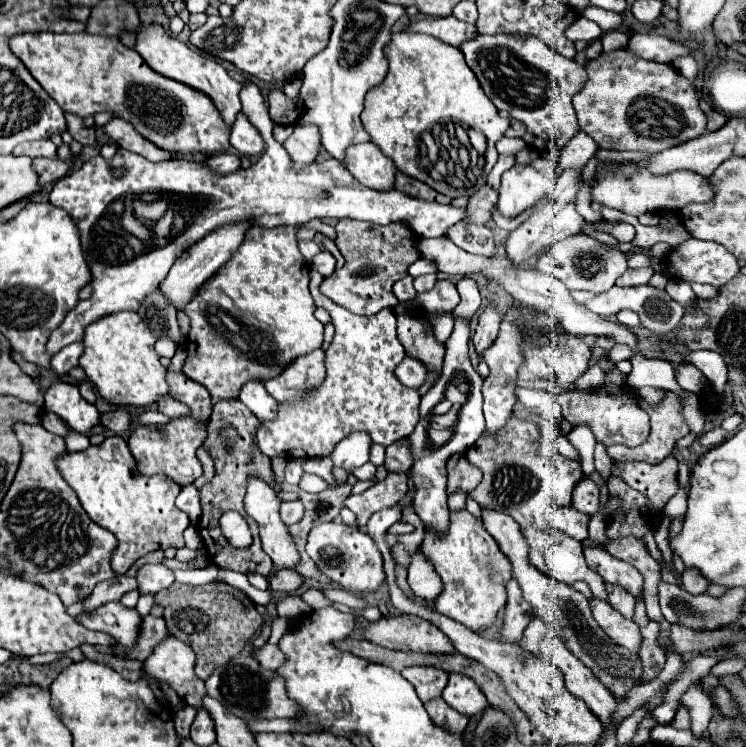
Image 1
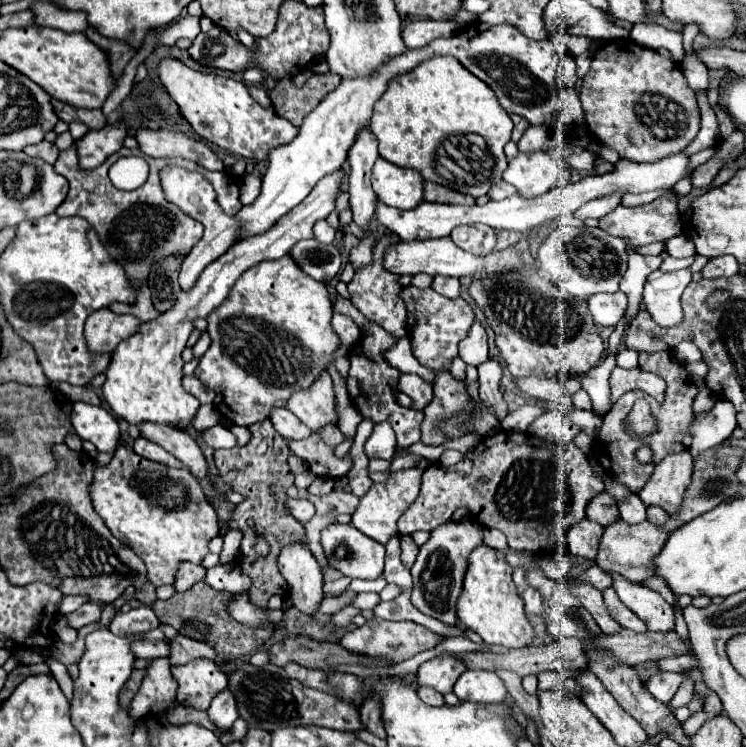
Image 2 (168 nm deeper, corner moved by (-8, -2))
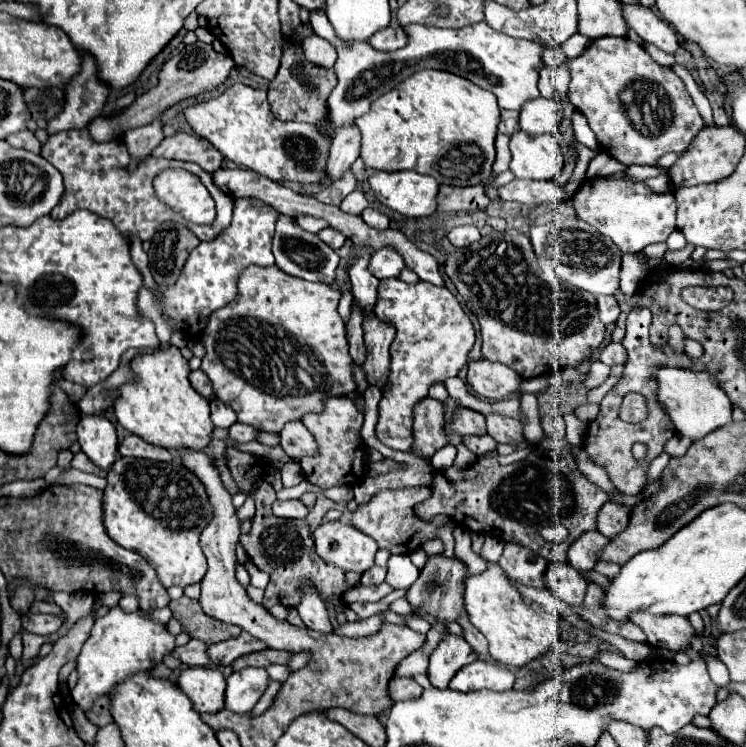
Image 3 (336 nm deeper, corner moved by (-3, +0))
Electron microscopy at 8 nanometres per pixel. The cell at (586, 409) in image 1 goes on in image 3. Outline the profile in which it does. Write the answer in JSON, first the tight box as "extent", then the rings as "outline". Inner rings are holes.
{"extent":[586,360,610,388],"outline":[[[594,360],[592,366],[590,366],[590,372],[588,372],[588,378],[586,378],[586,386],[588,388],[594,388],[598,386],[600,382],[604,382],[610,374],[610,367],[606,364],[602,364],[600,360]]]}

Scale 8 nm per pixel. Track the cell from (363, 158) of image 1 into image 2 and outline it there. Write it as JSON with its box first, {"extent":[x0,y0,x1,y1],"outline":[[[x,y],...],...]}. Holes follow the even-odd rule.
{"extent":[371,158,423,210],"outline":[[[377,158],[371,176],[373,190],[381,202],[399,210],[411,210],[423,200],[423,178],[417,170],[399,168]]]}

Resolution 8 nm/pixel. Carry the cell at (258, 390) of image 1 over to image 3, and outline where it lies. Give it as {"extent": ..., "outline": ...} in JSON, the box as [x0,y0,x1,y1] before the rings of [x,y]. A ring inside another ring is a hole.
{"extent":[280,422,318,460],"outline":[[[288,422],[280,432],[280,446],[292,460],[300,460],[304,456],[316,456],[318,444],[314,436],[308,432],[308,428],[300,422]]]}

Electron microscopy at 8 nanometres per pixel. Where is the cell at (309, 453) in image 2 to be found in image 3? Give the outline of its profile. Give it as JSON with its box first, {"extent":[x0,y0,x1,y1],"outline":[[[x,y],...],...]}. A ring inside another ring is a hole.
{"extent":[298,396,364,488],"outline":[[[344,396],[328,398],[322,414],[306,414],[302,418],[302,424],[314,434],[320,448],[318,456],[302,458],[298,462],[304,472],[304,478],[310,484],[316,484],[320,488],[332,488],[332,486],[348,486],[354,484],[354,480],[360,480],[360,472],[364,468],[364,448],[360,438],[362,422],[364,422],[362,410],[358,410],[356,404]]]}

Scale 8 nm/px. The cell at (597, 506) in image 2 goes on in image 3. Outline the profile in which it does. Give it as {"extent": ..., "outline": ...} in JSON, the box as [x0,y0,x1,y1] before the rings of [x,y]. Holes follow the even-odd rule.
{"extent":[598,502,630,540],"outline":[[[606,502],[604,508],[598,512],[598,530],[612,540],[618,532],[626,528],[628,520],[630,520],[630,508],[614,502]]]}

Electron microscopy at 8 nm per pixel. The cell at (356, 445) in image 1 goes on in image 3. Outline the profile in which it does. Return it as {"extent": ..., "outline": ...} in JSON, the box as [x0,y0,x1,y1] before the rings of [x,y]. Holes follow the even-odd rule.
{"extent":[376,278,474,452],"outline":[[[400,278],[382,280],[378,286],[376,316],[396,328],[396,338],[390,346],[390,376],[380,400],[380,420],[376,424],[376,436],[382,444],[412,452],[412,410],[418,400],[428,396],[428,388],[436,382],[444,382],[456,376],[466,364],[466,356],[474,346],[474,326],[468,314],[462,310],[456,296],[446,286],[434,286],[430,282],[406,284]]]}

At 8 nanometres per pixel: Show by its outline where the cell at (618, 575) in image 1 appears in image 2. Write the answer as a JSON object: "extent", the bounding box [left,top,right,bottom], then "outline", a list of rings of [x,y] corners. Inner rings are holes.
{"extent":[607,572,675,632],"outline":[[[607,572],[613,578],[613,588],[623,600],[627,608],[631,608],[651,632],[667,632],[675,628],[673,622],[673,608],[663,600],[663,596],[645,584],[629,582],[627,578]]]}

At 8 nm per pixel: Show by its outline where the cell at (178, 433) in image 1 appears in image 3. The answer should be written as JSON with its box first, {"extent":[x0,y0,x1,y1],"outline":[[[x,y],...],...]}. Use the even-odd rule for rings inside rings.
{"extent":[118,434,172,462],"outline":[[[130,434],[126,436],[120,446],[118,446],[120,456],[132,456],[132,458],[146,458],[146,460],[160,460],[160,462],[170,462],[172,454],[166,448],[158,448],[152,446],[148,442],[144,442],[142,438]]]}

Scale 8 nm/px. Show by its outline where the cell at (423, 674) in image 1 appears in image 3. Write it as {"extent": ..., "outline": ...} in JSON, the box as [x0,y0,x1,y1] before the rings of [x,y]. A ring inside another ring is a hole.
{"extent":[428,632,478,688],"outline":[[[444,632],[442,640],[438,642],[438,648],[430,654],[430,668],[428,678],[434,688],[448,688],[448,682],[452,676],[466,664],[472,664],[478,660],[478,654],[470,644],[452,632]]]}

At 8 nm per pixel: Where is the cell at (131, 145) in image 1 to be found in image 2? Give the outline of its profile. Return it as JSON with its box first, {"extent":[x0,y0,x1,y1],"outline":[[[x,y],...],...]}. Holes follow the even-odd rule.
{"extent":[135,128,223,170],"outline":[[[139,128],[135,134],[139,142],[139,150],[153,158],[187,158],[201,164],[207,170],[223,170],[223,162],[215,156],[215,152],[189,138],[183,132],[173,130],[147,130]]]}

